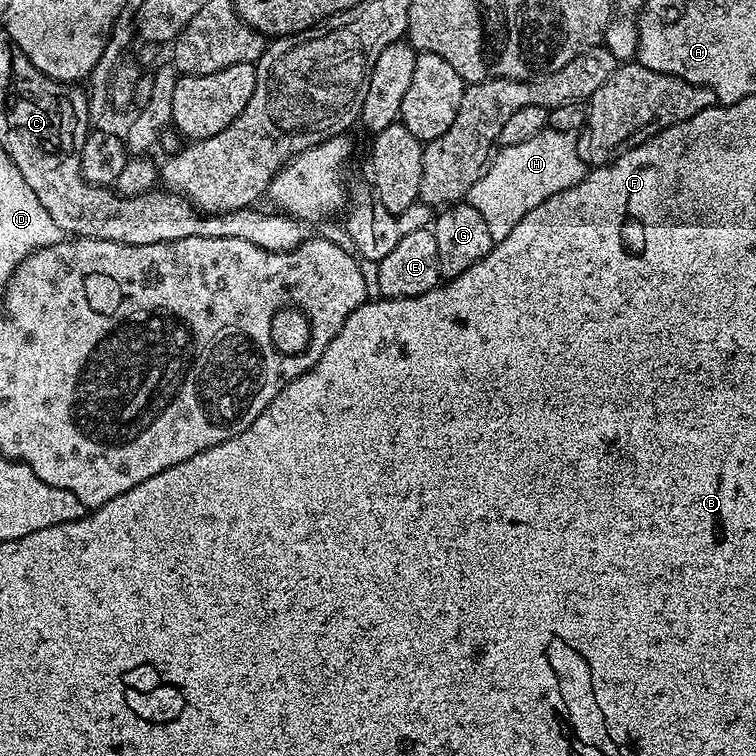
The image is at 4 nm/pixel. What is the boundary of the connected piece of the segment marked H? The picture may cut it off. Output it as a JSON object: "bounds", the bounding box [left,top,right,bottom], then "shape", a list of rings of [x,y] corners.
{"bounds":[466,130,586,242],"shape":[[[545,130],[534,134],[534,138],[526,138],[526,142],[501,147],[488,165],[486,174],[474,182],[466,200],[478,210],[478,214],[482,214],[490,229],[490,238],[495,242],[506,238],[506,234],[510,234],[510,230],[514,230],[534,206],[542,206],[546,198],[570,190],[570,186],[582,182],[585,174],[586,164],[577,137],[570,132]]]}

